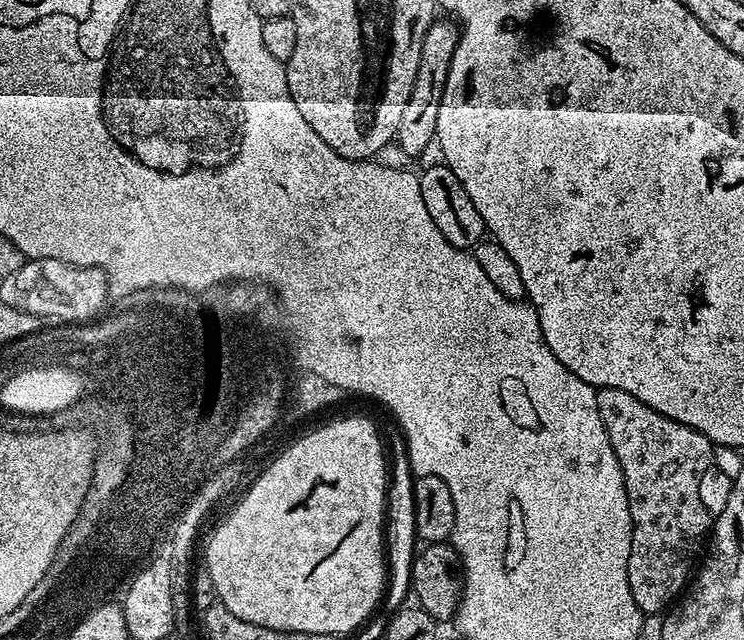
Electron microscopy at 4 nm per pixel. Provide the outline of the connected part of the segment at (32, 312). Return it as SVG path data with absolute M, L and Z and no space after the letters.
M58 259L28 260L21 263L14 277L14 285L20 291L23 311L34 322L34 328L41 331L53 326L86 323L99 317L110 297L108 276L98 267L78 267Z

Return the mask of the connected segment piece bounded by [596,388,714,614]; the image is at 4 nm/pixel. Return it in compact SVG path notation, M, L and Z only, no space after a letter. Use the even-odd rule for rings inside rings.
M602 388L596 397L598 414L602 414L602 426L606 426L610 446L614 446L628 495L632 519L632 553L628 559L630 594L634 594L634 602L641 612L660 614L685 591L694 572L691 560L700 548L700 539L703 536L705 539L710 532L710 512L708 516L704 496L700 493L700 479L713 463L714 445L698 430L658 414L658 410L646 406L646 402L638 402L638 398L634 398L634 394L626 394L626 390Z

